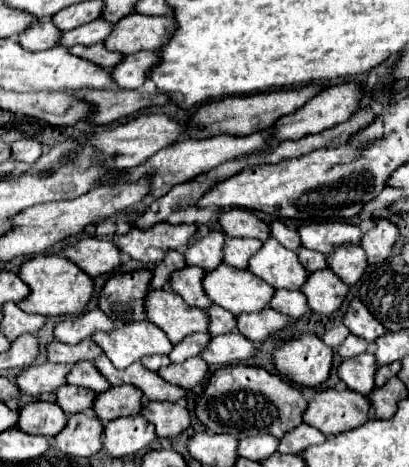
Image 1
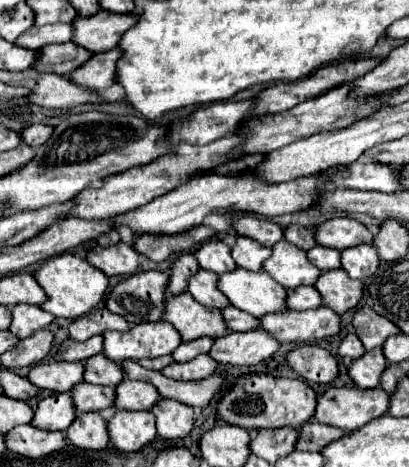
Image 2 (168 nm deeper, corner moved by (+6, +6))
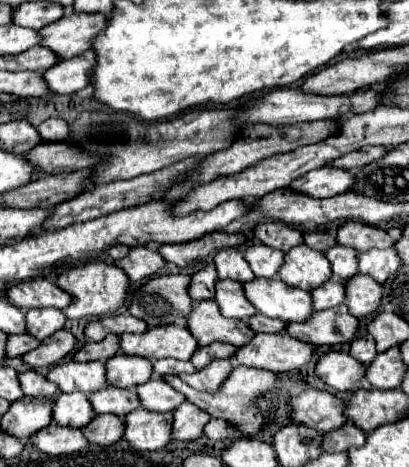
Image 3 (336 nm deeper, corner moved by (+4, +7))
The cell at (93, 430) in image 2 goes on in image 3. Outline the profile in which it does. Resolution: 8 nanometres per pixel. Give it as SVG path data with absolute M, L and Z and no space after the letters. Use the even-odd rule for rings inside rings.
M96 415L90 425L82 431L90 443L96 445L112 445L122 439L126 429L126 419L118 415Z

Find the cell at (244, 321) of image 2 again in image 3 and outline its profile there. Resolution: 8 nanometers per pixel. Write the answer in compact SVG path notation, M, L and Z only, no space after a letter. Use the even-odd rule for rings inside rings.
M260 313L250 317L248 325L250 325L250 329L260 331L260 333L282 333L282 331L286 331L286 321L270 319L270 317L264 317Z

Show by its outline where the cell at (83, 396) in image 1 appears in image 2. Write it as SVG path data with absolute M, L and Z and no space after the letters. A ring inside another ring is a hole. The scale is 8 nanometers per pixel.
M80 382L72 390L72 402L76 402L76 412L96 412L112 406L114 386L94 386L88 382Z

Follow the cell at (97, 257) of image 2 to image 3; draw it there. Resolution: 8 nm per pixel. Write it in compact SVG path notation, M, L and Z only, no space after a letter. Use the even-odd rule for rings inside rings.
M138 247L130 249L130 255L126 259L116 261L116 265L126 271L130 281L140 283L154 277L166 265L166 261L154 247Z

